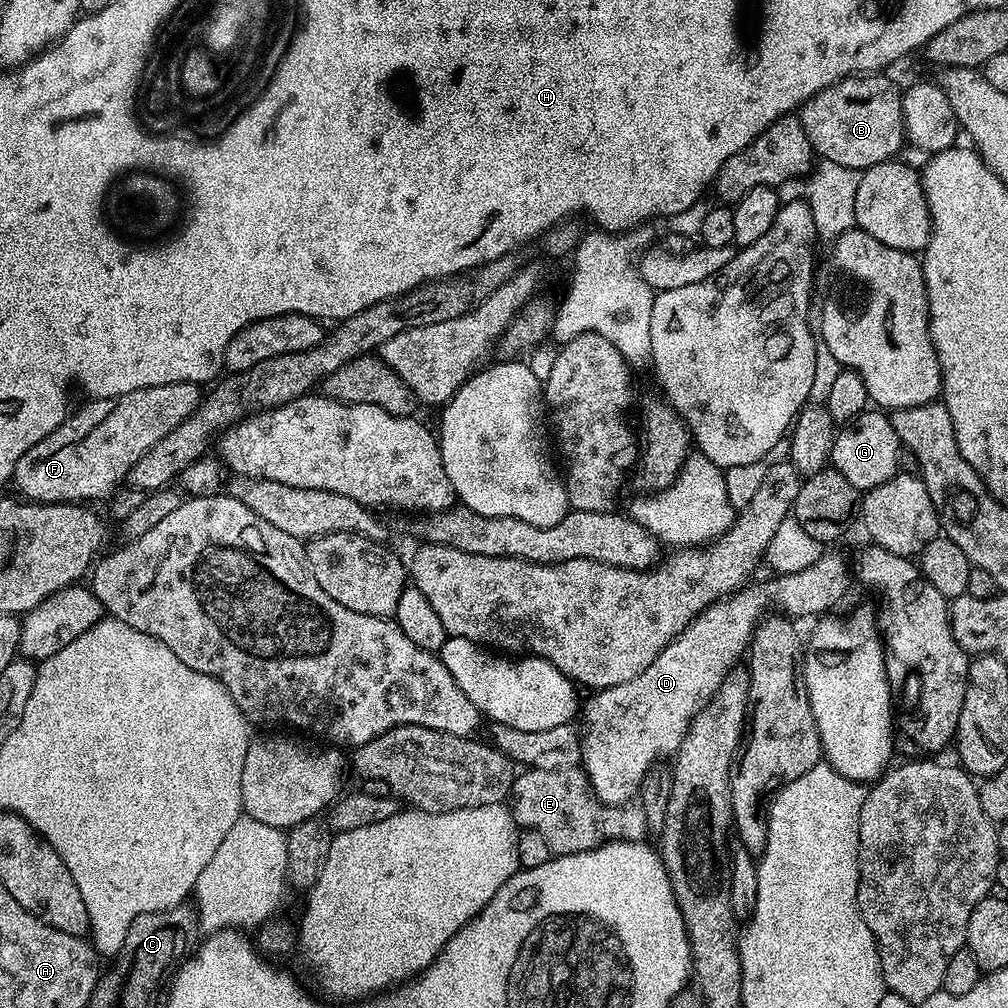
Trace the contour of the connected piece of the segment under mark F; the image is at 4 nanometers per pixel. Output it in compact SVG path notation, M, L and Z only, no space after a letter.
M190 382L130 390L130 394L105 400L89 399L89 404L77 412L75 409L42 442L18 458L14 485L21 493L17 493L37 504L75 504L111 497L127 481L134 462L162 442L201 399L201 385Z

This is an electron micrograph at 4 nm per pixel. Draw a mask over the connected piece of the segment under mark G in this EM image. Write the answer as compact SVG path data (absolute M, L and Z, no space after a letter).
M865 410L855 420L845 423L837 431L836 439L832 441L830 464L838 470L838 474L842 474L842 478L846 478L846 482L850 482L850 486L858 490L867 490L897 475L898 454L901 447L900 436L894 430L891 419L883 411Z

